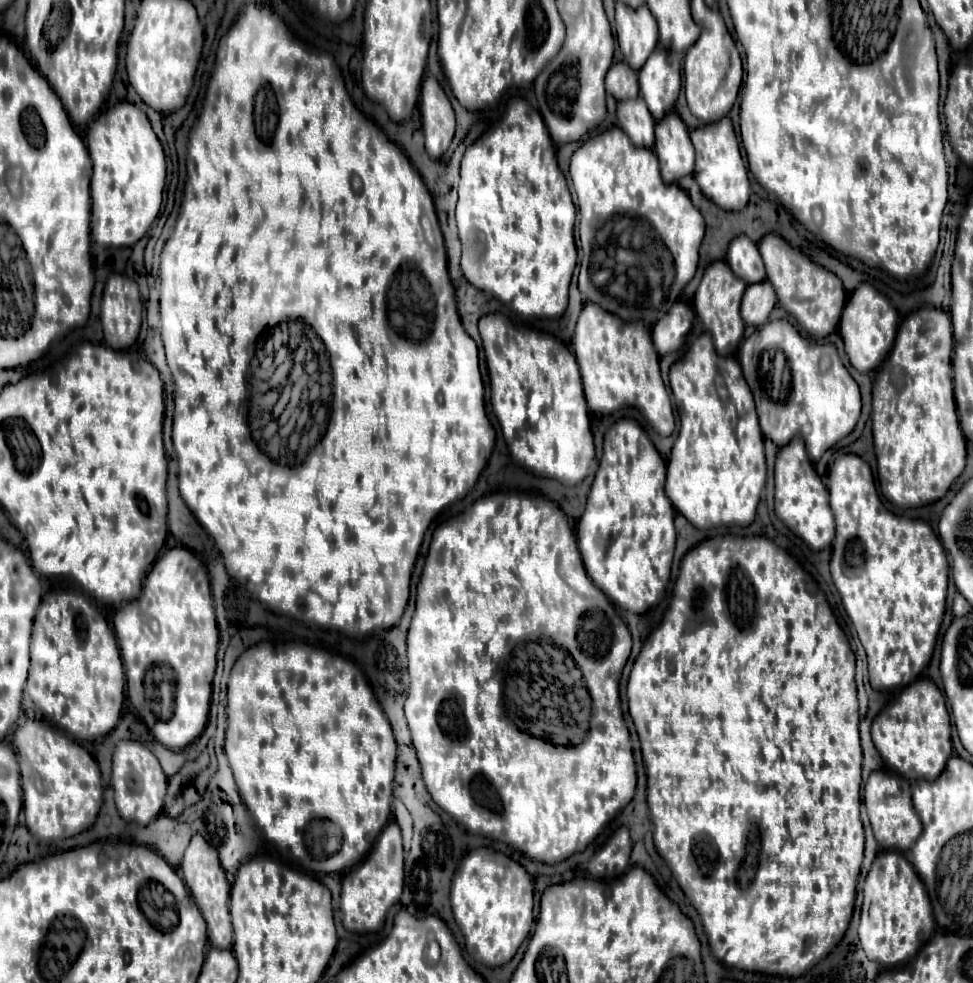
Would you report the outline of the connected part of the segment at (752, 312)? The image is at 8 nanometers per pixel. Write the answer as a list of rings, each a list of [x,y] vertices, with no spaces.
[[[762,282],[762,284],[750,284],[746,288],[746,296],[742,298],[742,320],[748,326],[762,326],[770,312],[776,306],[776,294],[770,282]]]

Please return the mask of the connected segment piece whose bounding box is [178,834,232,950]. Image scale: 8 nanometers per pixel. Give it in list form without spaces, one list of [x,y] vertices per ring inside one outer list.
[[[198,834],[192,836],[190,846],[186,848],[184,860],[180,864],[180,876],[184,878],[190,894],[194,896],[196,906],[200,908],[206,924],[208,924],[208,940],[212,948],[228,950],[232,948],[232,922],[230,922],[230,910],[228,910],[228,896],[230,896],[230,884],[226,880],[226,874],[220,866],[218,852],[206,844],[206,840]]]

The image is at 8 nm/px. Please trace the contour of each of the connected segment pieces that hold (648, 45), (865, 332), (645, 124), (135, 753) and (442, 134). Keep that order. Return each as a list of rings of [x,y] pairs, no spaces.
[[[616,4],[616,40],[624,62],[638,70],[658,46],[658,26],[646,6],[634,12],[626,4]]]
[[[860,284],[856,292],[848,298],[848,304],[840,320],[840,336],[844,340],[844,350],[848,354],[850,364],[858,372],[878,370],[894,346],[898,324],[900,324],[900,316],[896,308],[890,304],[890,300],[884,294],[880,294],[876,288],[868,284]]]
[[[642,96],[636,100],[618,102],[618,124],[638,148],[654,148],[654,118],[646,108]]]
[[[122,740],[116,744],[112,764],[114,764],[112,766],[112,786],[114,786],[114,800],[116,800],[118,814],[126,822],[136,822],[140,826],[150,824],[154,818],[162,814],[166,784],[168,784],[168,778],[162,772],[158,758],[140,742]]]
[[[426,76],[420,92],[420,114],[426,152],[430,158],[442,158],[454,138],[454,110],[448,96],[434,76]]]

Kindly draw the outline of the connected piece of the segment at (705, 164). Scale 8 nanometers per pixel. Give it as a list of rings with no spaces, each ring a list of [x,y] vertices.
[[[730,118],[722,120],[722,124],[714,124],[714,128],[696,128],[690,132],[690,138],[696,148],[694,180],[702,194],[722,210],[742,210],[750,198],[750,178]]]

